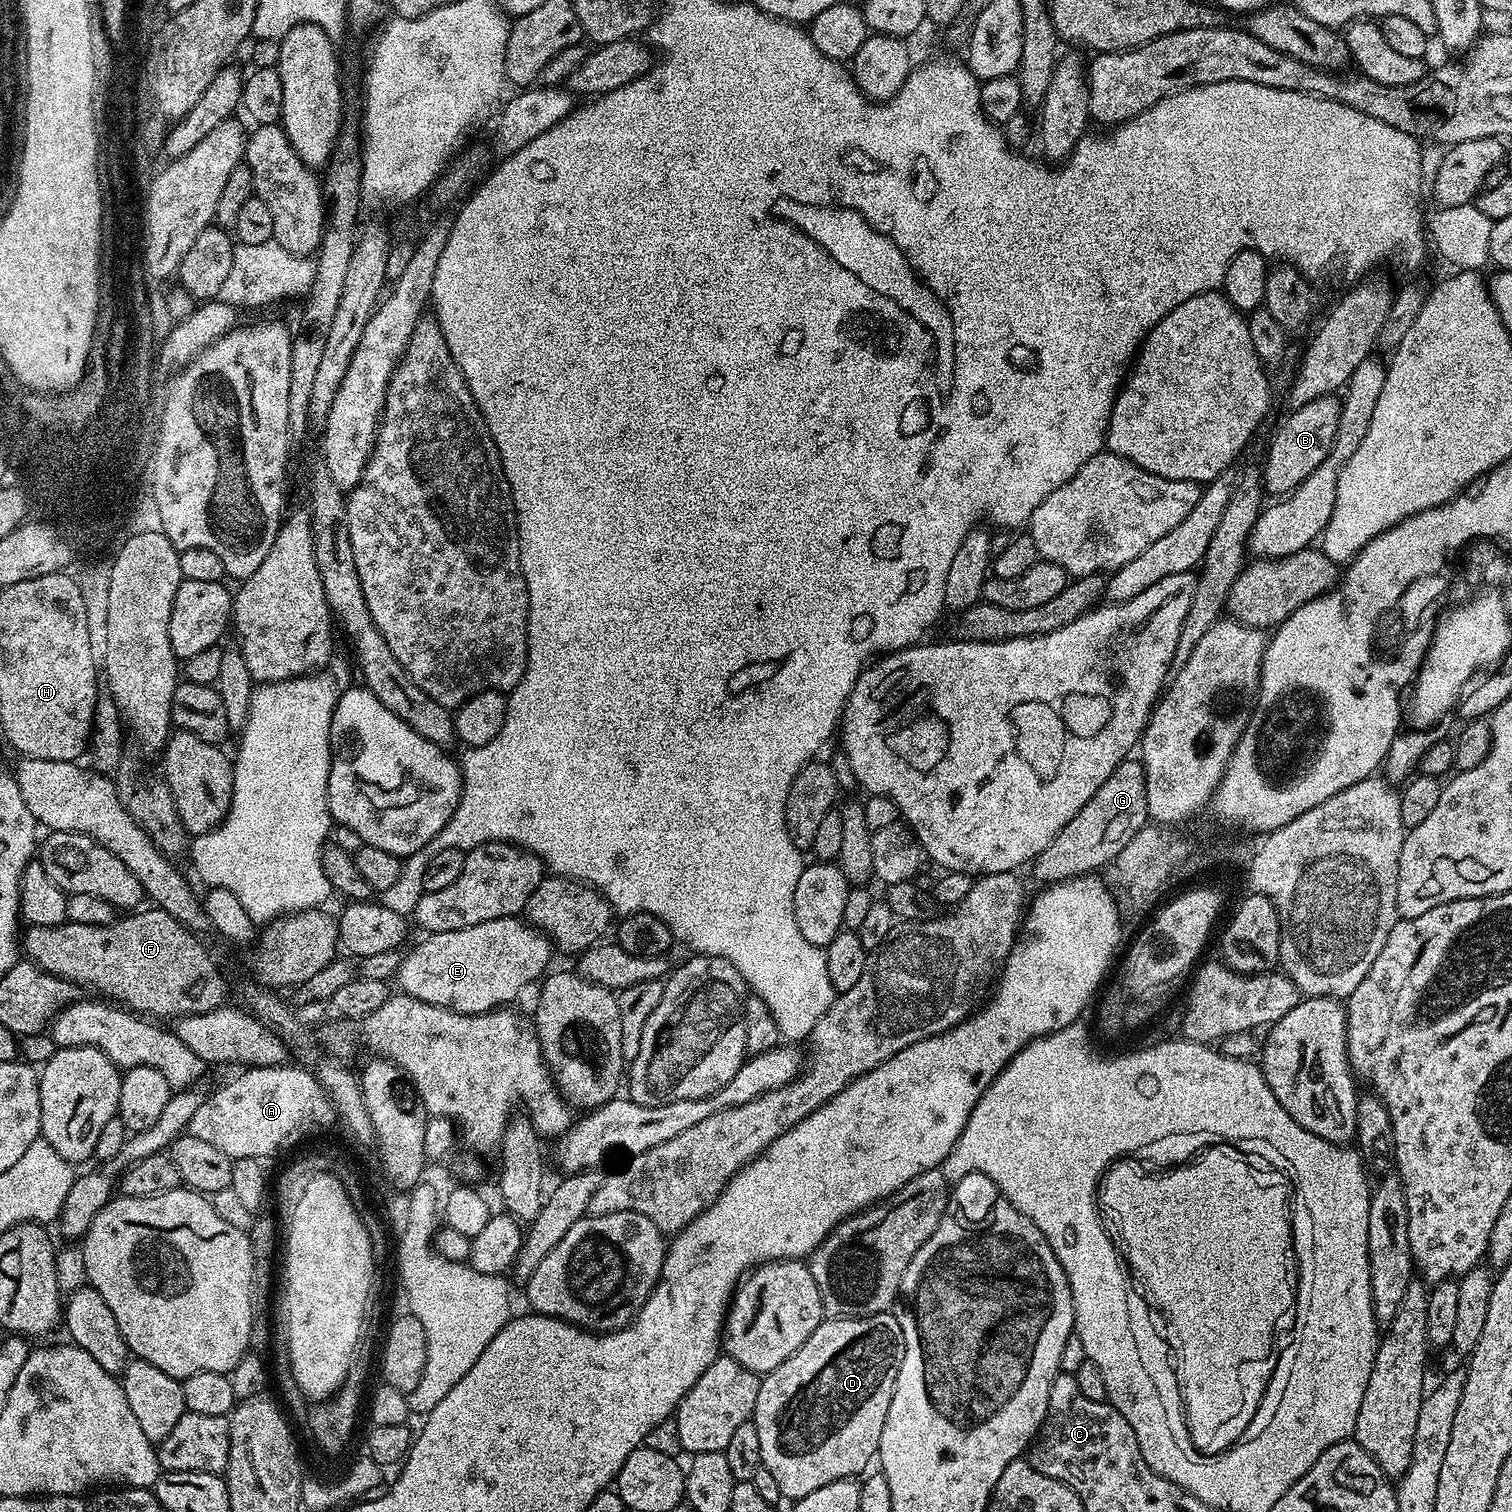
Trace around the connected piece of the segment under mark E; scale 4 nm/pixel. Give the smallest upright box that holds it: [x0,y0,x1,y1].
[395,916,554,1016]

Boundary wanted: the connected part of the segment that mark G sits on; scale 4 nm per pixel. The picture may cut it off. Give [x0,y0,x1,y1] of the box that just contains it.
[1031,758,1149,886]

